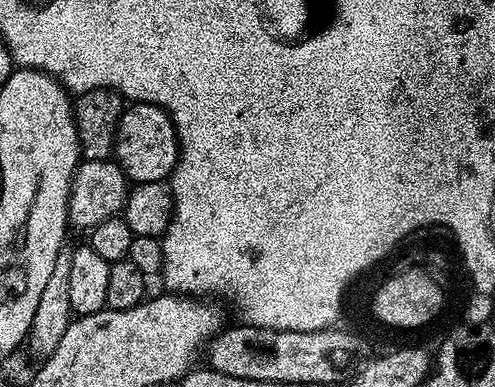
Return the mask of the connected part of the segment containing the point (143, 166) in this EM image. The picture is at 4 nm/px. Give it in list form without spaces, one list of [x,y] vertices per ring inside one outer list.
[[[141,100],[129,103],[118,122],[116,147],[114,149],[114,159],[129,181],[133,185],[167,181],[171,177],[172,171],[176,169],[179,157],[180,139],[176,136],[176,127],[172,119],[166,114],[166,110],[162,110],[156,104],[147,104]]]

